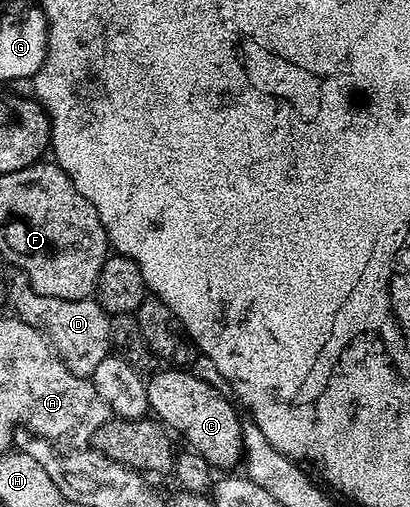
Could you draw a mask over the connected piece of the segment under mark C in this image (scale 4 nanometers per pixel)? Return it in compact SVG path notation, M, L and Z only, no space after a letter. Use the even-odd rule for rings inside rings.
M165 369L154 374L148 380L149 405L152 414L170 432L181 431L181 435L186 439L188 446L196 451L210 468L213 467L233 467L243 459L243 423L237 420L237 411L225 400L224 394L213 390L208 382L196 379L193 375L188 375L185 369Z

